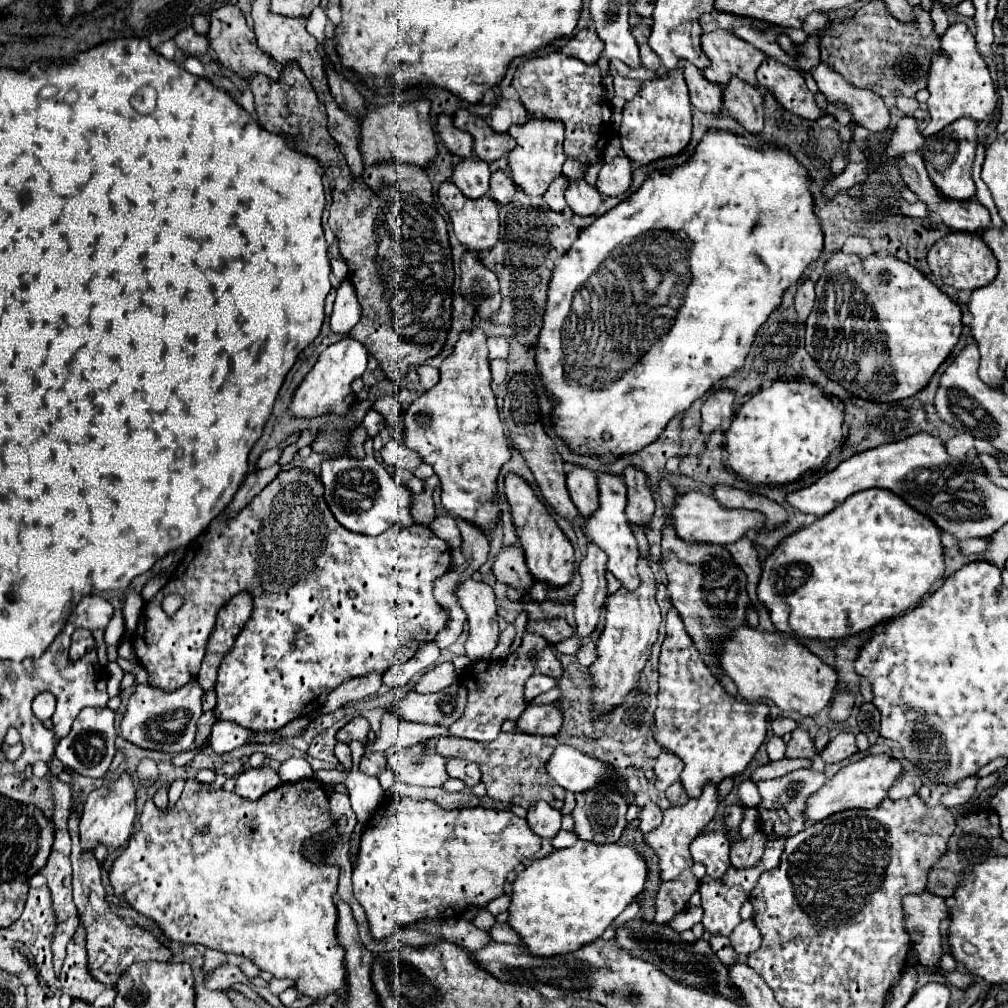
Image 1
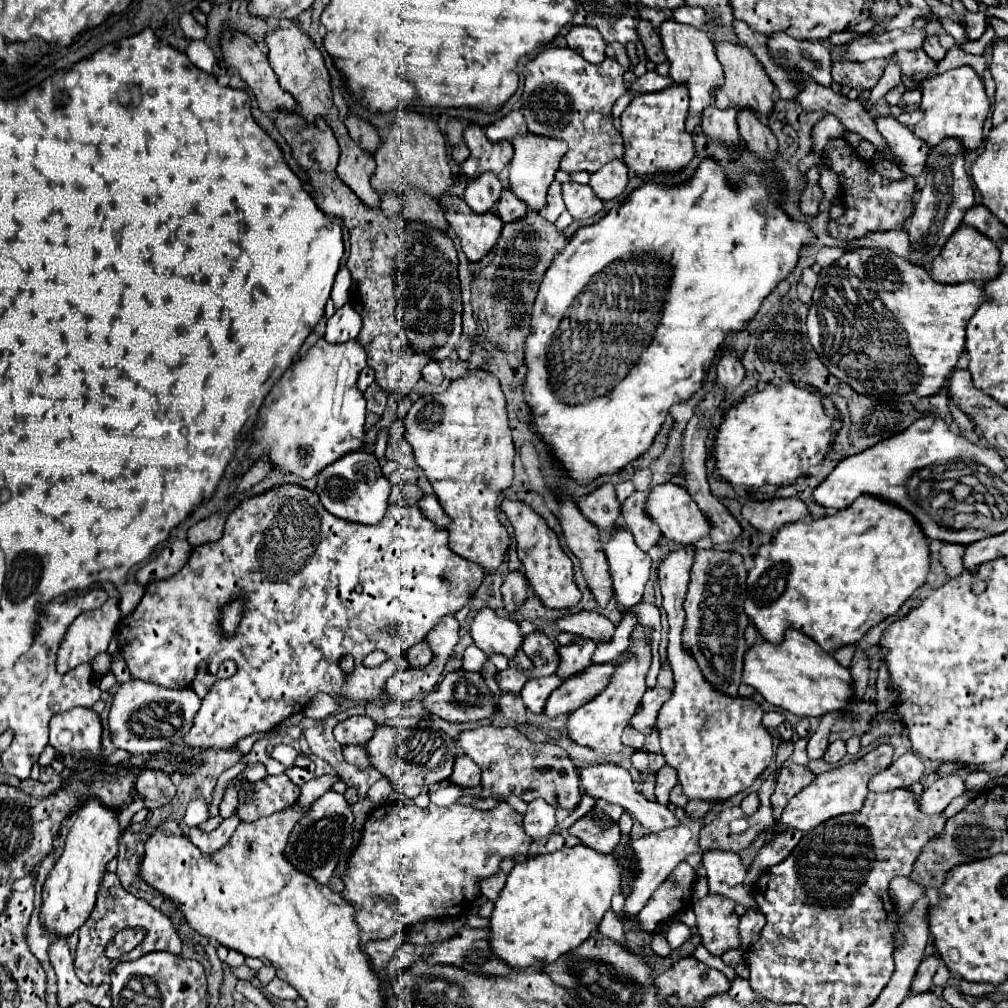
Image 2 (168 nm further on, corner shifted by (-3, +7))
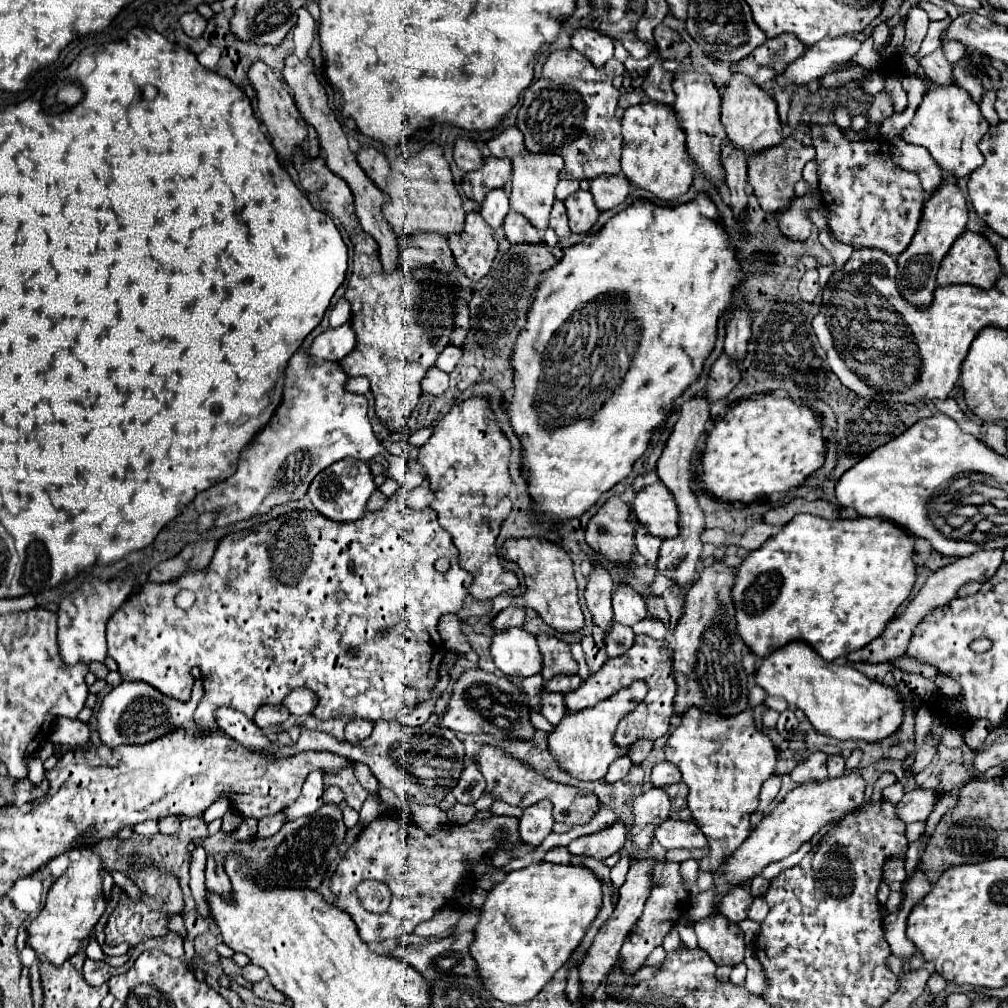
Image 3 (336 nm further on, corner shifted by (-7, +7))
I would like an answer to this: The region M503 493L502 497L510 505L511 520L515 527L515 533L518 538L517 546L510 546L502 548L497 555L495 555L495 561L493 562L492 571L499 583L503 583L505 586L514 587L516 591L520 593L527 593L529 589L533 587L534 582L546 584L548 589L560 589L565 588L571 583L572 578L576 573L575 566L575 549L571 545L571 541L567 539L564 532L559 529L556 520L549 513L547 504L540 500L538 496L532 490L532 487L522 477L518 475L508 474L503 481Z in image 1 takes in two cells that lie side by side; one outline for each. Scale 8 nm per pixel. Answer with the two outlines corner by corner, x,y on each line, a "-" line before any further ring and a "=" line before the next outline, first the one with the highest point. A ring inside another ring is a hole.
508,474
503,481
502,497
510,505
511,520
515,527
518,545
523,550
527,568
535,582
546,584
548,589
565,588
576,573
575,549
564,532
559,529
556,520
549,513
547,504
540,500
532,487
522,477
=
521,546
502,548
493,562
492,571
499,583
514,587
520,593
527,593
535,582
527,568

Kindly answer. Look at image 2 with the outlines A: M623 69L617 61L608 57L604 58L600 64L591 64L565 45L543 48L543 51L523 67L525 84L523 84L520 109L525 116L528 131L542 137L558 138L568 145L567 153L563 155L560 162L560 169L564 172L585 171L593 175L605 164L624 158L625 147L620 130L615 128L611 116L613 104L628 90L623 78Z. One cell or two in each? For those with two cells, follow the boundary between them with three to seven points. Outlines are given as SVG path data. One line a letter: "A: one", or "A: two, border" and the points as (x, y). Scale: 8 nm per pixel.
A: one

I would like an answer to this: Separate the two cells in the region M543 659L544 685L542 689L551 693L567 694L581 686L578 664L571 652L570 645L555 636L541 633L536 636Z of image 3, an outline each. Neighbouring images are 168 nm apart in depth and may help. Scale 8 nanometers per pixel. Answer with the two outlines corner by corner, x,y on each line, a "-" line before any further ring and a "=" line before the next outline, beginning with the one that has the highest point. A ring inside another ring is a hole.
541,633
536,636
537,644
543,659
540,674
544,682
560,674
574,675
578,673
578,664
571,652
570,645
555,636
=
560,674
550,678
548,682
544,682
542,689
551,691
551,693
567,694
574,692
579,686
581,686
582,679
578,674
565,675

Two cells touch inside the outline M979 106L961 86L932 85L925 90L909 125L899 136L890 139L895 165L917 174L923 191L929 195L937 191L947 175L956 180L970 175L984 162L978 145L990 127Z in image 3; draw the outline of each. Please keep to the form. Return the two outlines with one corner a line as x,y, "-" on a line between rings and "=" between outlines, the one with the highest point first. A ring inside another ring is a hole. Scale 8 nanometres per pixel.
932,85
930,89
925,90
917,112
898,138
908,144
925,148
945,174
959,180
970,175
984,162
978,145
989,130
990,124
985,120
979,106
961,86
=
898,136
890,139
890,144
892,145
892,159
895,165
901,167
902,170
917,174
923,191
933,195
947,174
933,161
929,151
922,146
903,142

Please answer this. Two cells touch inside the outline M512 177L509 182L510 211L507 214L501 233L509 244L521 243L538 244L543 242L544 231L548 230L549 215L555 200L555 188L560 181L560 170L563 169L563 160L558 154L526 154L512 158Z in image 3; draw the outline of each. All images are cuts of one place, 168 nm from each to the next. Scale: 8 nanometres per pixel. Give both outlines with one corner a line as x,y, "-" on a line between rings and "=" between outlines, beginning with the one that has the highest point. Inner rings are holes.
529,151
513,157
511,161
511,193
508,196
510,211
521,214
534,228
544,232
548,230
549,215
556,202
554,192
560,181
560,170
563,169
564,162
558,154
534,154
=
512,211
507,214
501,233
511,245
521,243
538,244
543,242
544,237
542,230
534,228
529,220

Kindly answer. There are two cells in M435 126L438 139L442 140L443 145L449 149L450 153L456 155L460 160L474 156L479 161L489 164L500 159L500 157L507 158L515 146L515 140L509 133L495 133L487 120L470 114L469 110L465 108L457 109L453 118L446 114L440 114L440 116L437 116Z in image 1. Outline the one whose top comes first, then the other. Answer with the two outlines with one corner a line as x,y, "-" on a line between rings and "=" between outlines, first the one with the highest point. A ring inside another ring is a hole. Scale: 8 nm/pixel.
465,108
457,109
453,116
454,126
473,138
474,157
487,164
505,157
514,149
515,140
509,133
495,133
487,120
470,114
=
440,114
437,116
435,126
438,139
443,141
443,145
449,149
450,153
460,160
466,160
474,155
473,138
470,133
454,126
453,118

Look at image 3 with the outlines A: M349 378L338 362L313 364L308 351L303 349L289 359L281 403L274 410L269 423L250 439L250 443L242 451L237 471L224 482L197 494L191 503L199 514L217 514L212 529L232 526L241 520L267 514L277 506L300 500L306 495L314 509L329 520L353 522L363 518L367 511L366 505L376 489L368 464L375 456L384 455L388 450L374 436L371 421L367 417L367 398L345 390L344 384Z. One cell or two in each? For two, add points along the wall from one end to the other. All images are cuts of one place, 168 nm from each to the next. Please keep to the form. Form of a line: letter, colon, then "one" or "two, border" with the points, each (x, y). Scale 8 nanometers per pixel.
A: two, border (368, 463), (355, 457), (343, 457), (335, 461), (310, 482), (308, 494)

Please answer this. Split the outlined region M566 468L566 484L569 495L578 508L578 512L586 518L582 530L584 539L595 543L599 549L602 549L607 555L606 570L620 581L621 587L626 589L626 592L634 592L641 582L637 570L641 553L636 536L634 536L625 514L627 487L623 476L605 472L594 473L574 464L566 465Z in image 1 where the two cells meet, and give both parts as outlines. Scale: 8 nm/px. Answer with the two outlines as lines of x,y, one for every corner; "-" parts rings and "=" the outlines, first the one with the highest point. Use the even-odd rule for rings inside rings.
574,464
566,465
566,468
569,495
578,512
588,519
600,506
597,474
=
597,472
599,503
598,509
586,519
583,525
583,537
586,541
593,542
602,549
606,560
606,570
610,571
626,592
634,592
640,586
640,574
638,574
637,565
641,553
637,543
636,536
632,532
630,523
628,523
625,508
627,505
627,487
623,476

